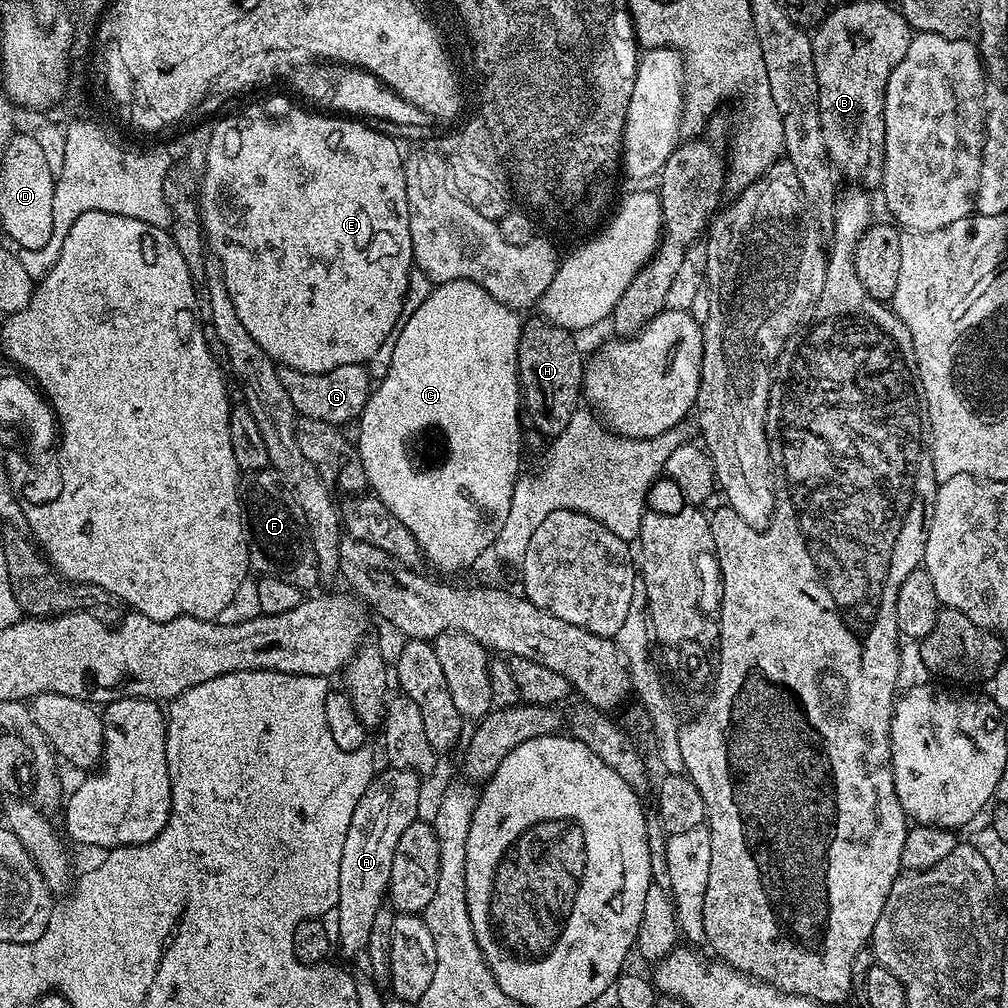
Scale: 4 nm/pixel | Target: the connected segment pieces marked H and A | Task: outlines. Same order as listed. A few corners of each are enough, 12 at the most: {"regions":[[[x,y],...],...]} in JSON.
{"regions":[[[536,318],[516,367],[526,420],[553,438],[582,404],[573,333]],[[388,766],[354,806],[334,936],[367,949],[421,777]]]}

